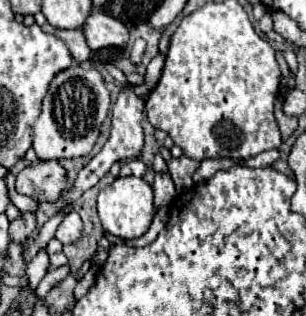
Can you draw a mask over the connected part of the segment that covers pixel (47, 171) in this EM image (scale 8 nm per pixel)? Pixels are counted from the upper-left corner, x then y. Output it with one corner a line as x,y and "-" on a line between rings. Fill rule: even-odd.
40,161
36,167
26,167
16,177
16,191
38,201
58,201
64,191
66,171
58,161

